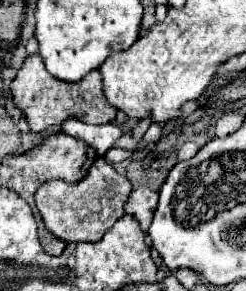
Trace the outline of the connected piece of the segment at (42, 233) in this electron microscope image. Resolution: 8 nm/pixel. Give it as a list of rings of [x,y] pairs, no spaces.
[[[38,224],[38,236],[40,236],[42,248],[44,248],[48,254],[52,254],[52,256],[60,256],[60,254],[64,252],[66,244],[64,244],[62,240],[58,240],[56,236],[52,236],[52,234],[44,228],[44,224]]]

